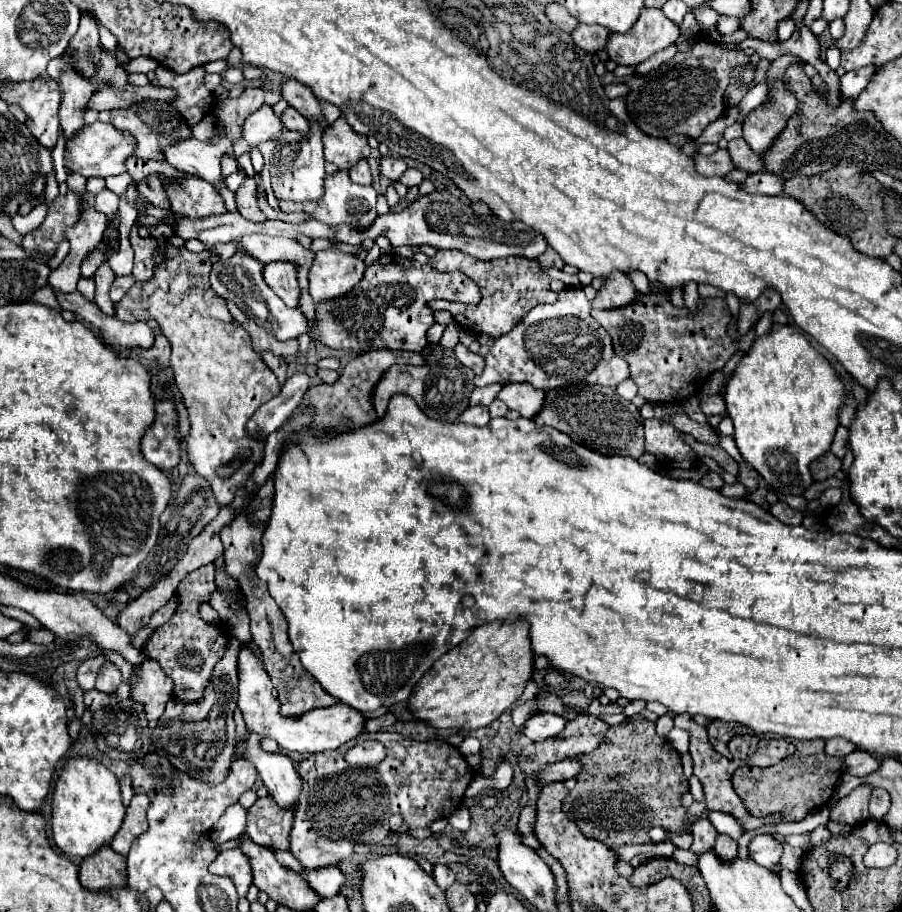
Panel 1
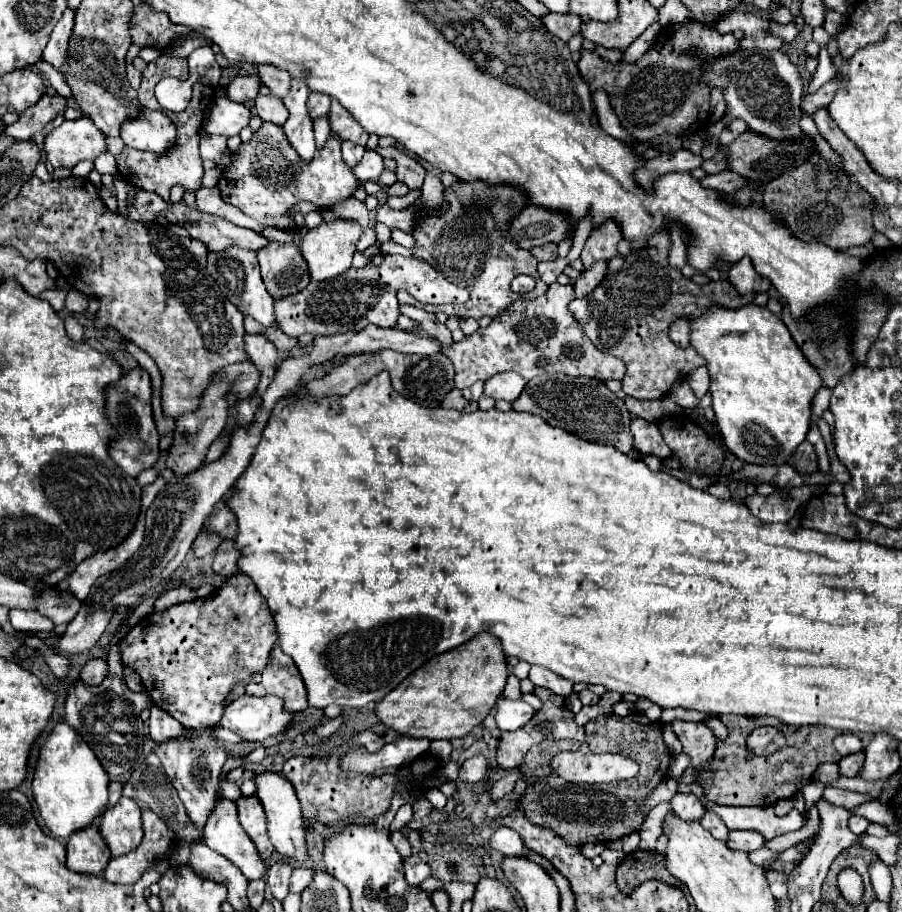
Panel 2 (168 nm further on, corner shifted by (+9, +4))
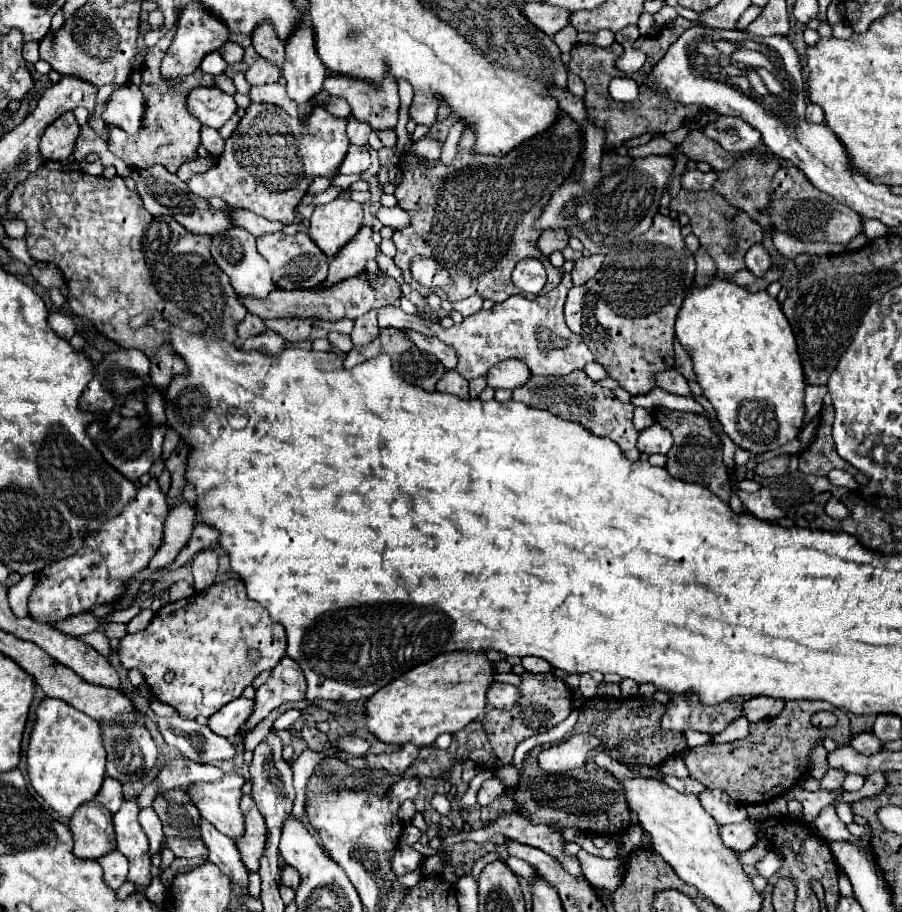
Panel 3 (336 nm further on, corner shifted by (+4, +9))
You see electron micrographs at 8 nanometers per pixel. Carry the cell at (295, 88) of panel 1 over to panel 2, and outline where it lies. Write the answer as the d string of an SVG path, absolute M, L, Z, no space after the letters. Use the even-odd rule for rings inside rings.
M260 65L258 67L258 75L260 75L262 83L272 91L274 97L284 99L288 95L290 81L292 81L288 71L282 71L282 69L274 67L274 65Z

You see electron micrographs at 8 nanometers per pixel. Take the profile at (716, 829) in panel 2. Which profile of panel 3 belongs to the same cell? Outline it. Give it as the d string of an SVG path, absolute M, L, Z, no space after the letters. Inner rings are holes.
M703 790L703 794L699 794L699 800L701 806L717 820L717 824L733 824L747 818L745 804L727 798L723 790Z

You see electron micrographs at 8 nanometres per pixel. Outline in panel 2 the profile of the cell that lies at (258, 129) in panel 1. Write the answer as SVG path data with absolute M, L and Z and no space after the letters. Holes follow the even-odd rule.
M218 97L212 107L206 111L204 127L212 135L240 135L244 127L250 123L250 109L242 103L234 103L228 97Z

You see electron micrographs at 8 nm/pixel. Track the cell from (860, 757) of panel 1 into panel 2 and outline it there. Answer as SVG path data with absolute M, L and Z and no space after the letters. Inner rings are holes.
M858 751L858 753L852 753L852 755L846 755L838 761L838 767L840 767L840 775L844 777L856 777L860 767L864 763L864 755Z

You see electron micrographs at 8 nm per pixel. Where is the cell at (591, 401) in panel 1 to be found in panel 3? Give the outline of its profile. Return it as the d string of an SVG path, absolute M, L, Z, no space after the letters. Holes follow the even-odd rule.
M575 370L563 378L555 376L531 376L523 386L513 390L513 400L523 402L533 408L545 408L565 420L579 422L585 430L595 436L611 438L619 448L631 450L637 444L637 432L633 428L633 406L627 402L619 402L611 390L597 386L591 378L585 376L583 370Z

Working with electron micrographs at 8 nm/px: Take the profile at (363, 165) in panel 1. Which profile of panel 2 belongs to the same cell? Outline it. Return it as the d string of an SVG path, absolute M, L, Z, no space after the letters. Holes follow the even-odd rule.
M344 141L342 143L342 159L344 159L344 163L348 165L348 167L354 167L354 163L358 163L358 159L362 159L362 155L364 155L364 147L356 147L354 143L350 143L350 141Z

